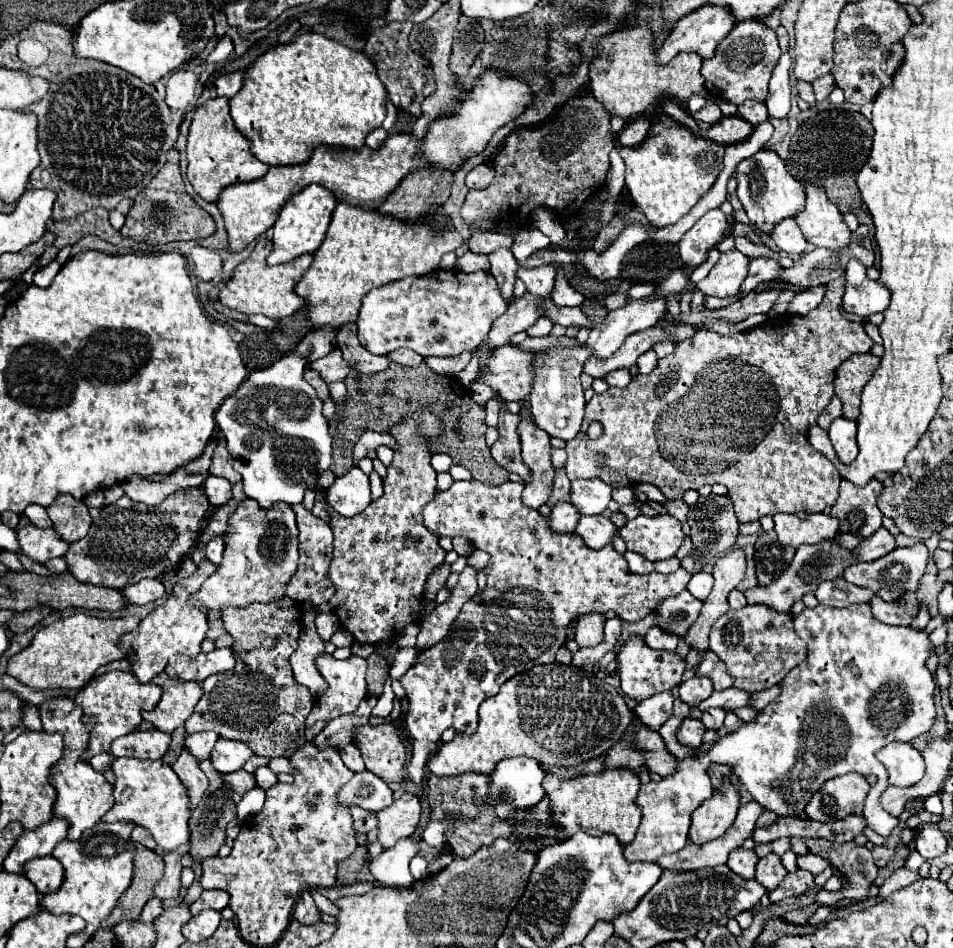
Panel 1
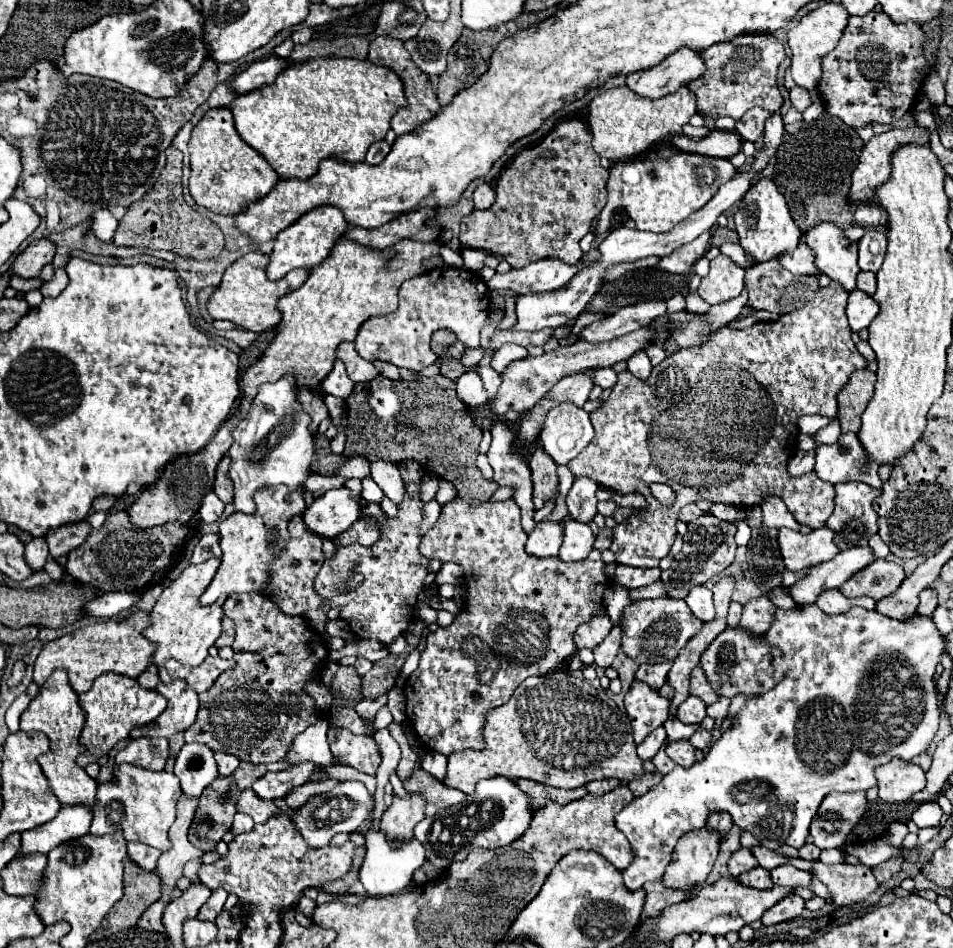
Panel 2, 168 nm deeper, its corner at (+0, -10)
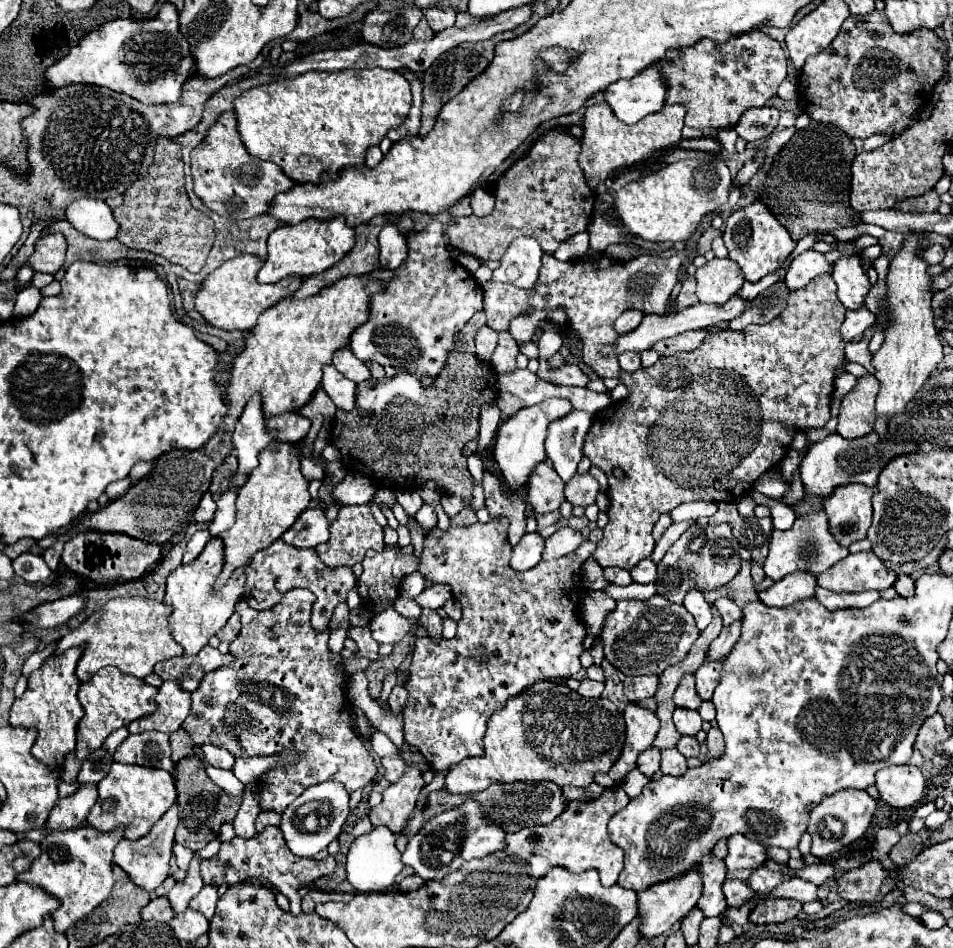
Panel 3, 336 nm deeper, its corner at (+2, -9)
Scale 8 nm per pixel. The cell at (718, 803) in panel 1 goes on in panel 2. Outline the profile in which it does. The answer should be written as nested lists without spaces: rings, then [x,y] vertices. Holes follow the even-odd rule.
[[[708,826],[682,836],[674,848],[674,860],[666,868],[664,884],[680,890],[702,884],[718,856],[720,836]]]

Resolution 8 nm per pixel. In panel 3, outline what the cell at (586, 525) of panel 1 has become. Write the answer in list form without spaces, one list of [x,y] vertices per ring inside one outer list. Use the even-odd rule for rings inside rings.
[[[570,527],[558,529],[556,533],[552,533],[552,535],[546,539],[544,551],[542,551],[542,559],[544,559],[544,561],[558,559],[558,557],[574,551],[580,543],[582,543],[580,531],[574,531],[574,529],[570,529]]]

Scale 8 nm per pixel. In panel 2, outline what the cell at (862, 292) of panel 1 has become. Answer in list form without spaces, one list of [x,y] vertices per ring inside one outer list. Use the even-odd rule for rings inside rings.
[[[858,288],[850,292],[848,306],[846,306],[846,316],[848,316],[850,328],[854,332],[860,332],[862,328],[868,328],[878,312],[880,312],[880,304],[872,296],[868,296],[866,292],[862,292]]]

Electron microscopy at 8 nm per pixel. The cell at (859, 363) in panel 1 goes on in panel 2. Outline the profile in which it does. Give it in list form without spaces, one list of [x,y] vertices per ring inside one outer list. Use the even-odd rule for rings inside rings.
[[[868,368],[856,370],[848,384],[838,392],[838,420],[842,424],[842,432],[858,432],[860,416],[874,394],[876,374]]]

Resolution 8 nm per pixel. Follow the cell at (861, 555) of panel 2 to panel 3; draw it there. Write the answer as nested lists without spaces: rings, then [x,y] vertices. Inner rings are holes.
[[[796,571],[780,579],[766,591],[758,593],[758,599],[768,607],[788,607],[794,601],[814,597],[814,587],[816,587],[816,577],[812,577],[810,573]]]

